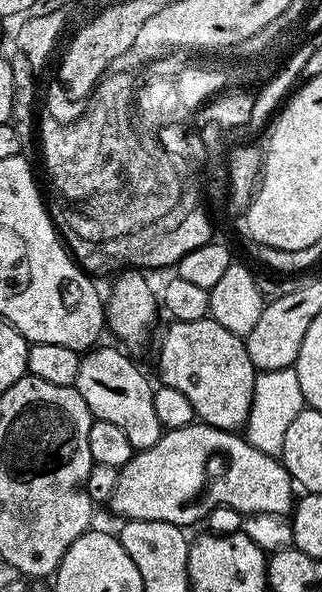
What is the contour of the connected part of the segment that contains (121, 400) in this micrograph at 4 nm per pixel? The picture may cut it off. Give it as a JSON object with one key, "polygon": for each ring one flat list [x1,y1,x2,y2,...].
{"polygon":[[101,345,82,354,75,386,94,419,111,421,111,425,123,429,134,452,145,451,159,441,163,428,155,413,154,384,149,384,148,377,123,352]]}

